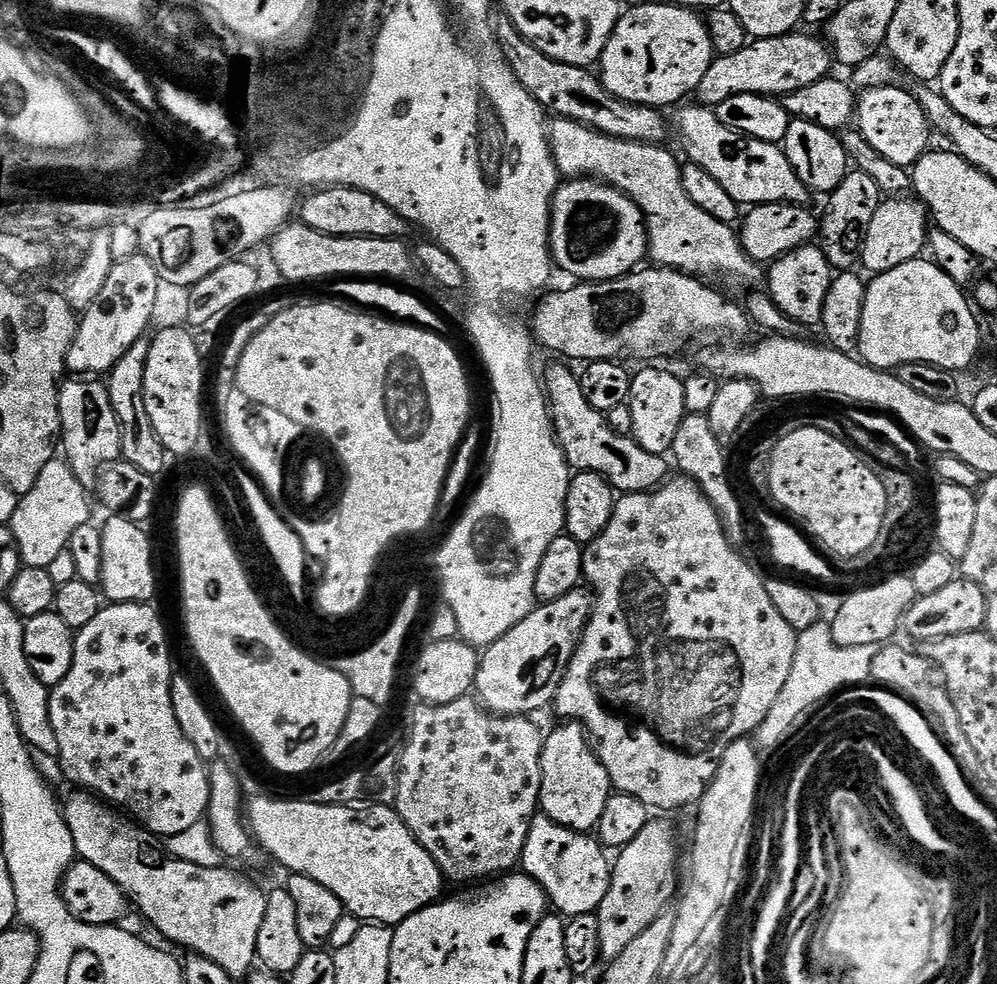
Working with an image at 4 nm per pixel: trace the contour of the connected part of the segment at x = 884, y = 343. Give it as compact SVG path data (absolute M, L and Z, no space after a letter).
M924 259L877 272L867 281L858 356L871 368L899 370L906 364L933 364L960 374L980 352L980 324L969 297L964 297L965 289L931 259Z

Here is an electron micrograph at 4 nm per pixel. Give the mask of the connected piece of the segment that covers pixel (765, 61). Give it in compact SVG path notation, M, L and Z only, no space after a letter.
M796 35L753 39L738 54L716 56L710 70L706 70L706 78L695 90L695 95L700 96L699 103L715 106L738 94L783 98L794 90L802 90L802 86L814 86L814 82L825 79L834 65L831 47L823 39Z

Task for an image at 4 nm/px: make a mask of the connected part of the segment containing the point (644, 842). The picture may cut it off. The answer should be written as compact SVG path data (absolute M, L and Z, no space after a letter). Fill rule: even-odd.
M656 818L649 819L648 824L642 827L641 833L628 845L619 849L617 858L615 857L614 863L612 864L612 881L610 882L610 890L606 894L606 898L602 898L602 906L598 913L600 917L600 929L602 930L602 957L605 961L611 962L614 957L618 954L622 954L622 950L626 950L626 946L630 946L630 942L634 942L634 938L638 938L638 934L642 934L642 930L646 930L646 926L650 926L658 917L665 915L668 903L673 903L674 897L677 895L676 892L676 871L680 868L680 852L676 849L676 832L672 829L672 824L668 821L668 818L660 818L664 820L656 820Z

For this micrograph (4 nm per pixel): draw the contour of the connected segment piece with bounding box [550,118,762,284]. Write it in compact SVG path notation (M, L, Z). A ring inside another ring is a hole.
M553 119L550 143L556 171L564 178L591 178L626 194L644 211L648 225L648 256L653 265L675 268L697 278L729 276L748 284L761 279L762 268L744 253L737 229L710 218L706 210L694 206L682 186L682 164L658 144L619 140L573 120Z

